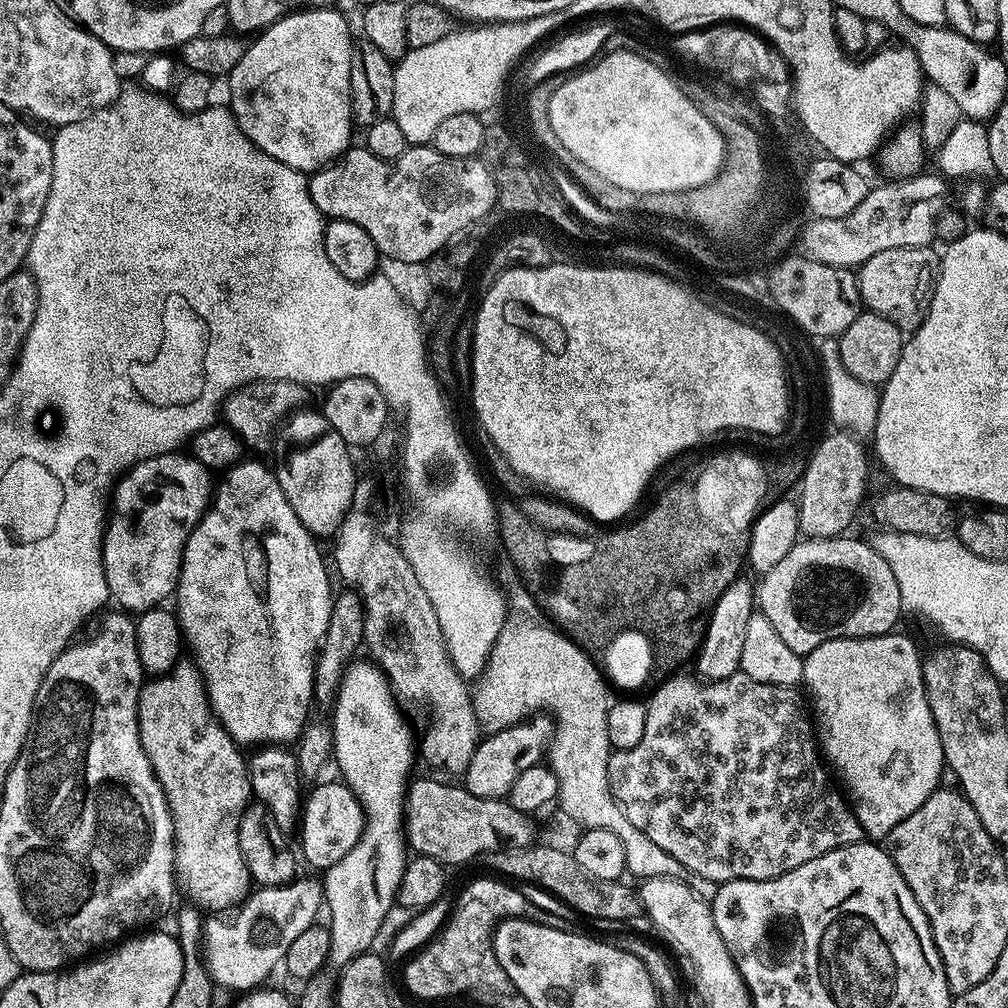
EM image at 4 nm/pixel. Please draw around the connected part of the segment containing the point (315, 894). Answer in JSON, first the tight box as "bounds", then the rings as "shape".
{"bounds":[203,879,323,992],"shape":[[[297,879],[287,886],[268,887],[268,900],[284,900],[284,912],[276,918],[282,918],[280,924],[280,938],[274,942],[272,948],[262,946],[254,948],[250,942],[244,942],[244,946],[222,946],[218,948],[214,942],[218,940],[218,934],[212,934],[210,940],[210,952],[203,957],[205,968],[213,983],[223,989],[239,992],[250,992],[257,989],[274,970],[283,963],[286,950],[303,930],[313,927],[319,910],[323,907],[323,885],[319,881]]]}

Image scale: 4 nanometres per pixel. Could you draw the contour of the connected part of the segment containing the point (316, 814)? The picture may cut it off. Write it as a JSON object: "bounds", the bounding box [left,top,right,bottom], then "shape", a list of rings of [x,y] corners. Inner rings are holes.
{"bounds":[302,784,364,870],"shape":[[[320,784],[312,793],[307,793],[302,808],[302,832],[304,828],[304,856],[312,868],[327,870],[344,858],[356,845],[364,824],[364,812],[348,785]]]}

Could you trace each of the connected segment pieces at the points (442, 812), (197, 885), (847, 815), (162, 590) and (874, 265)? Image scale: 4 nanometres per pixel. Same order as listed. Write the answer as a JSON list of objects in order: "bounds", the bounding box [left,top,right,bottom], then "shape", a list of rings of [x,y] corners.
[{"bounds":[406,780,537,864],"shape":[[[420,780],[411,785],[406,793],[406,824],[410,829],[410,836],[420,844],[425,844],[427,851],[441,861],[452,864],[464,864],[476,855],[498,852],[501,849],[531,848],[537,843],[536,824],[531,815],[522,810],[514,810],[507,799],[491,800],[478,798],[470,794],[462,786],[456,788],[452,784],[443,784],[440,780]]]},{"bounds":[136,663,254,914],"shape":[[[177,663],[168,675],[149,679],[141,687],[140,697],[136,699],[140,745],[164,792],[164,800],[172,816],[174,876],[178,881],[179,891],[181,888],[193,900],[191,903],[197,909],[209,908],[209,913],[220,914],[243,905],[254,884],[239,845],[239,822],[246,805],[253,799],[252,781],[248,778],[246,756],[240,753],[243,751],[212,715],[208,691],[204,688],[195,663],[184,663]]]},{"bounds":[608,674,865,886],"shape":[[[743,674],[723,677],[721,680],[709,679],[707,682],[700,678],[695,680],[692,676],[680,675],[665,679],[659,685],[661,688],[646,700],[644,727],[636,745],[633,748],[619,750],[620,752],[613,751],[608,758],[608,781],[612,797],[624,811],[626,818],[630,818],[630,822],[634,822],[634,826],[638,826],[638,830],[642,830],[642,834],[650,838],[650,842],[662,846],[666,854],[678,858],[678,862],[682,862],[686,870],[702,874],[702,878],[710,878],[719,886],[728,880],[769,880],[786,874],[814,858],[822,858],[822,854],[830,850],[858,844],[865,839],[865,828],[860,824],[851,803],[845,799],[835,783],[832,785],[828,781],[829,769],[822,759],[818,740],[812,737],[813,721],[809,713],[808,716],[804,713],[796,688],[754,682],[754,678]]]},{"bounds":[102,450,210,613],"shape":[[[180,450],[167,452],[136,464],[129,472],[124,473],[115,489],[114,511],[102,534],[104,573],[109,597],[113,601],[117,600],[121,604],[117,605],[129,613],[147,612],[150,608],[163,605],[164,599],[167,596],[169,599],[175,593],[176,581],[180,576],[180,560],[184,557],[186,542],[210,507],[209,469],[195,456],[183,456],[184,454]]]},{"bounds":[859,246,941,332],"shape":[[[902,246],[894,250],[882,250],[859,267],[860,297],[867,311],[877,312],[900,327],[901,332],[917,332],[928,316],[932,301],[934,277],[940,267],[941,257],[935,247]]]}]

